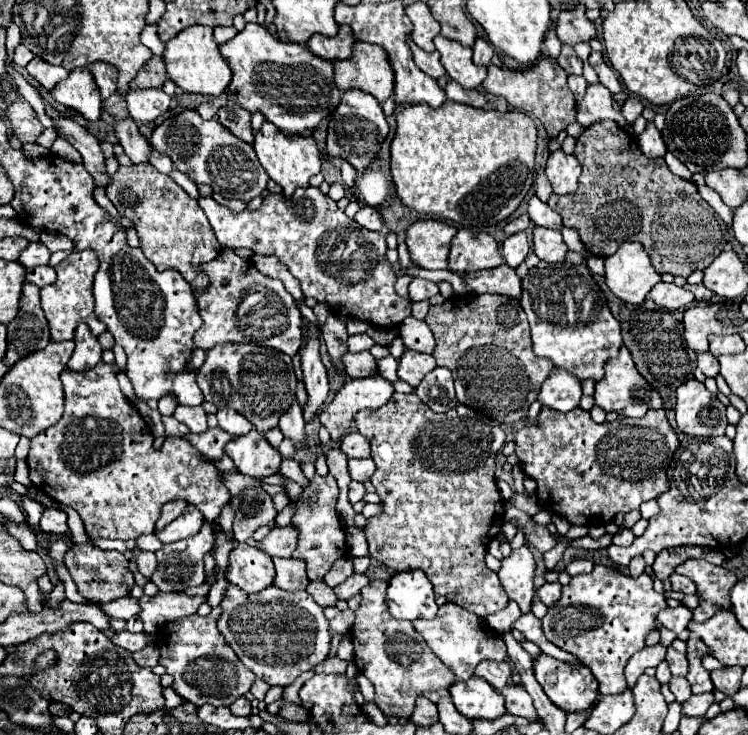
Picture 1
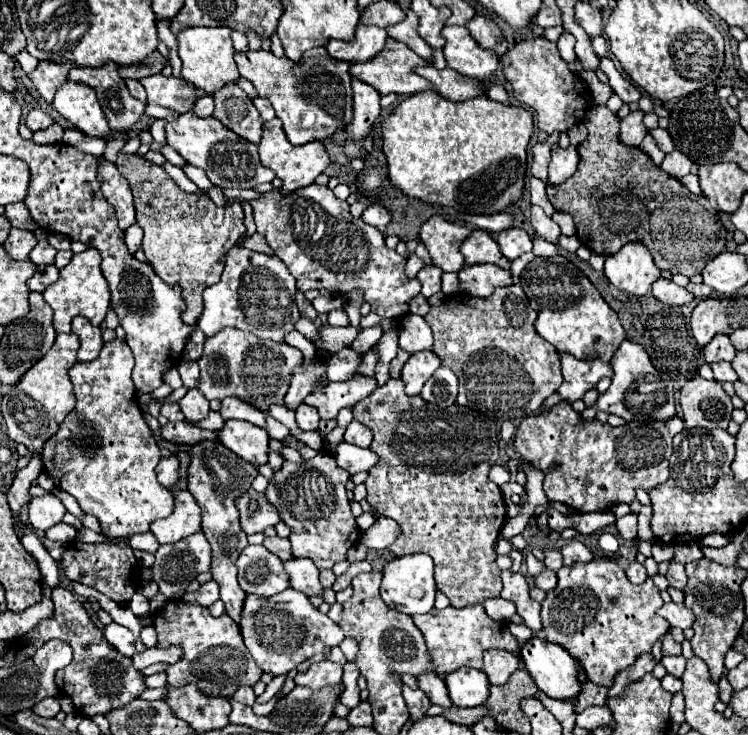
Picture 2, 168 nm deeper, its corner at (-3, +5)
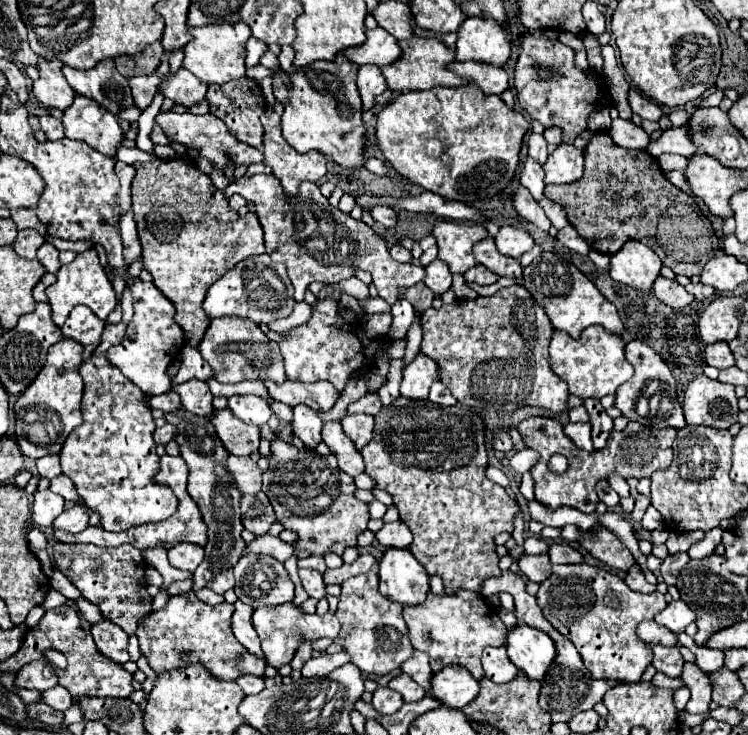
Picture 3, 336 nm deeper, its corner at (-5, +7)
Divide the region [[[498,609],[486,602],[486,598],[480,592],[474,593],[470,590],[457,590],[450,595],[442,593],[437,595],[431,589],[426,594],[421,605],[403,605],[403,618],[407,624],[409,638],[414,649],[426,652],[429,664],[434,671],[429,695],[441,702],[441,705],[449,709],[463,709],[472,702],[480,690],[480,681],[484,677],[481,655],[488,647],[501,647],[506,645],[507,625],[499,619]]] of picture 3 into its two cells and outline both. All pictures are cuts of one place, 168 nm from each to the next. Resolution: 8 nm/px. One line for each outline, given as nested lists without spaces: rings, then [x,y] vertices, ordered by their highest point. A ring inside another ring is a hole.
[[[429,589],[421,605],[403,605],[402,611],[413,648],[428,654],[434,672],[444,666],[458,664],[477,681],[484,677],[481,661],[483,650],[506,645],[508,628],[497,613],[498,609],[489,606],[480,592],[463,589],[453,595],[437,595]]]
[[[452,664],[434,672],[429,695],[449,709],[463,709],[472,702],[480,690],[480,681],[475,680],[466,668]]]

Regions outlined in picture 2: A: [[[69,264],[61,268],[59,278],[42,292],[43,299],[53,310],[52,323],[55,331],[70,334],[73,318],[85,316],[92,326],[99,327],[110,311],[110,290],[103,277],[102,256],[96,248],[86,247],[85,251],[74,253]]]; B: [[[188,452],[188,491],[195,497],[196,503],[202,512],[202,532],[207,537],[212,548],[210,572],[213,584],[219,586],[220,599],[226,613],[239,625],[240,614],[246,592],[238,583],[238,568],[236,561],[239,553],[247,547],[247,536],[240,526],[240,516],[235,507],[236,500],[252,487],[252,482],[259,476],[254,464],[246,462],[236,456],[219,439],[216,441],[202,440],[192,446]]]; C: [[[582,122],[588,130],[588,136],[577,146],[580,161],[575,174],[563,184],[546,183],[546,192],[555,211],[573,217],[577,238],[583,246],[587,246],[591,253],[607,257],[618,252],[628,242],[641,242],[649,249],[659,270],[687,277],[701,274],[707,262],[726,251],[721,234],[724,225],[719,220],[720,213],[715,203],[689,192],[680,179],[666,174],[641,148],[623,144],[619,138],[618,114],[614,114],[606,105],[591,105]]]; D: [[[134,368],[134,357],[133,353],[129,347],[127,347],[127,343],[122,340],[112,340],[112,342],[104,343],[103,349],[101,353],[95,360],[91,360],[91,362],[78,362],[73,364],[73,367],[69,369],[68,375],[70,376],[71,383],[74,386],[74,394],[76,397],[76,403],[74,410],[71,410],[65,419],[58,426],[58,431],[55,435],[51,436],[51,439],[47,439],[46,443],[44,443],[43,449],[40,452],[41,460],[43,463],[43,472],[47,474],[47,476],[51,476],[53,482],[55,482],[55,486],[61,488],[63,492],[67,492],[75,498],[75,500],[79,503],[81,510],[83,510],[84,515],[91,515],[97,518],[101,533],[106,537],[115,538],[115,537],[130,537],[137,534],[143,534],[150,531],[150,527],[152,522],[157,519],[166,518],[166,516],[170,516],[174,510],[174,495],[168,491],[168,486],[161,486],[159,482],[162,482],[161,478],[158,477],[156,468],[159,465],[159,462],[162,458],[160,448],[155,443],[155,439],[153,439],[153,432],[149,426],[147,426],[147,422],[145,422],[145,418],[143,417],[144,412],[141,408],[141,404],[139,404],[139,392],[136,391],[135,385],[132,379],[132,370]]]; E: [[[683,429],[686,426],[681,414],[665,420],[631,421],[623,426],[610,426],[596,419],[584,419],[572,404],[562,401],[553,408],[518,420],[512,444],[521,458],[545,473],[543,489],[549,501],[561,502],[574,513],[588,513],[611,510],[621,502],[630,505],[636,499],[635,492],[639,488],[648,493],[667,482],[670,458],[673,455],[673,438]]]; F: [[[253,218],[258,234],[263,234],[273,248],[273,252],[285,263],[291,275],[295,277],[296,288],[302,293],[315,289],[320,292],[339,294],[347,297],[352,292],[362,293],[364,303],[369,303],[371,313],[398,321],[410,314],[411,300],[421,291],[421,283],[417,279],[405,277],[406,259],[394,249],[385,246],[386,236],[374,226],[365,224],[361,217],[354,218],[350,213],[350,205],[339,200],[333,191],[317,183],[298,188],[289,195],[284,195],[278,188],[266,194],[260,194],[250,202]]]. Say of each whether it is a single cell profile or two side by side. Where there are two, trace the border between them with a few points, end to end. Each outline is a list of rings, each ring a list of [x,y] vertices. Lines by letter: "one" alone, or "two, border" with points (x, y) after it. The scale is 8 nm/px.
A: one
B: one
C: one
D: one
E: one
F: one

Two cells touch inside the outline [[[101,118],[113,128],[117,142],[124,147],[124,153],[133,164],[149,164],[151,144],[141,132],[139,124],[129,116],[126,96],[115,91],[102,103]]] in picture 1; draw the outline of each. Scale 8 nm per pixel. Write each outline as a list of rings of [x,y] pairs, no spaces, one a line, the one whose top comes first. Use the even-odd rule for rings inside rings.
[[[115,91],[108,99],[105,99],[102,107],[103,110],[109,113],[112,118],[115,118],[115,120],[122,120],[125,119],[125,117],[129,117],[126,96],[118,93],[118,91]]]
[[[104,110],[101,112],[101,118],[113,128],[117,142],[124,147],[124,153],[132,160],[133,164],[149,164],[151,144],[138,131],[137,121],[130,116],[122,120],[115,120]]]

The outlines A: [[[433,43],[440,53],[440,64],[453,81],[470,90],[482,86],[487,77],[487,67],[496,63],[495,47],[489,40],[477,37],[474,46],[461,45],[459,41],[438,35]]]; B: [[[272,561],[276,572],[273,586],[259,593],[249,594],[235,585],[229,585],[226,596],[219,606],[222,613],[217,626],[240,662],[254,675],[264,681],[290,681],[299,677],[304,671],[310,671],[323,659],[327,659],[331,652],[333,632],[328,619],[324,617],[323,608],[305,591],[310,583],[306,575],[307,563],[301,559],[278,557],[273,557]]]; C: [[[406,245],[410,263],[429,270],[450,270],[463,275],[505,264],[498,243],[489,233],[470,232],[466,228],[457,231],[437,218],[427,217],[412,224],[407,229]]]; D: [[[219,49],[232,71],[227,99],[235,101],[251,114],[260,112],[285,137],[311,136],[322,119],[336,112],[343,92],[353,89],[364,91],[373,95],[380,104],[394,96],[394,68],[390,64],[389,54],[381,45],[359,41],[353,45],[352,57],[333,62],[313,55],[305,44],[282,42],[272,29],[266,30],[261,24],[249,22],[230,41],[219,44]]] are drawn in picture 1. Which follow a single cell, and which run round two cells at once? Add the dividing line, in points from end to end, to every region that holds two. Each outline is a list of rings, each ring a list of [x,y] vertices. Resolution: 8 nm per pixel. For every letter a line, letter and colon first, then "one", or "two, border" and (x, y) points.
A: two, border (472, 48), (472, 61), (475, 64), (481, 64), (486, 67)
B: two, border (273, 586), (275, 585), (284, 590), (304, 590)
C: two, border (457, 231), (450, 243), (447, 256), (448, 269)
D: two, border (333, 62), (333, 81), (342, 92)

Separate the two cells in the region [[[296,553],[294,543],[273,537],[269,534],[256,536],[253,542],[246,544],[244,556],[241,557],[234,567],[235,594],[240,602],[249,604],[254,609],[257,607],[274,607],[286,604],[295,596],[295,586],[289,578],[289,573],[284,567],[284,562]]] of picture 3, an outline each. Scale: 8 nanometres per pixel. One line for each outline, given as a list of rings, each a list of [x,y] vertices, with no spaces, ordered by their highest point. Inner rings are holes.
[[[264,534],[256,536],[253,542],[246,544],[244,553],[268,555],[284,563],[288,558],[292,558],[296,553],[296,548],[294,548],[294,543],[284,541],[281,537]]]
[[[246,554],[241,557],[234,567],[234,587],[235,594],[240,602],[249,604],[254,609],[257,607],[274,607],[286,604],[295,596],[295,586],[289,578],[289,573],[284,567],[284,563],[278,562],[268,555]]]

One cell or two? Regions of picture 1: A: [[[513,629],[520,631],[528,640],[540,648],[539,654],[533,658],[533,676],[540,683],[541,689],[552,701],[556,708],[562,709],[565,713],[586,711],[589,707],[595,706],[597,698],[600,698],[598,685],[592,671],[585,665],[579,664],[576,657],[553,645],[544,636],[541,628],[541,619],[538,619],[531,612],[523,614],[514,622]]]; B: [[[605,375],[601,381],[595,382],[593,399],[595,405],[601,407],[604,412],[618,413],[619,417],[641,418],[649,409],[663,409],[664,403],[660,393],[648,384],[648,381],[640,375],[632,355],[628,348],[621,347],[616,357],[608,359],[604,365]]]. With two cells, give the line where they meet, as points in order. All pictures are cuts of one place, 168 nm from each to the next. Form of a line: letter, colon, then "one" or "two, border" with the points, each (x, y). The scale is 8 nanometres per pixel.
A: two, border (540, 652), (546, 652), (559, 660), (576, 662)
B: one

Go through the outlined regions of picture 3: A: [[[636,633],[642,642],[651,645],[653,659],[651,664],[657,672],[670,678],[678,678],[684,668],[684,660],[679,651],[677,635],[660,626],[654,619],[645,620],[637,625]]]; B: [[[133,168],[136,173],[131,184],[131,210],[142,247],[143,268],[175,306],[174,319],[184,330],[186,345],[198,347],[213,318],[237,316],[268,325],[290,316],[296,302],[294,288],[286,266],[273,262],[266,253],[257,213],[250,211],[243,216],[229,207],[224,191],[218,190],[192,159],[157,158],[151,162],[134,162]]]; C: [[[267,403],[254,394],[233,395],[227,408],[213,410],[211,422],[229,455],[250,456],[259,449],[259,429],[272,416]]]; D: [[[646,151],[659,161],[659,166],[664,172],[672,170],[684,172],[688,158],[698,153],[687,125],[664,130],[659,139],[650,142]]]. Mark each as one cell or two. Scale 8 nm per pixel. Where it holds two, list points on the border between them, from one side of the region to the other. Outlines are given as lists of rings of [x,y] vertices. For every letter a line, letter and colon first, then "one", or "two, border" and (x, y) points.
A: two, border (651, 645), (657, 643), (667, 646), (678, 646)
B: two, border (265, 253), (251, 255), (242, 259), (206, 290), (201, 305), (202, 309), (211, 319)
C: two, border (227, 407), (244, 422), (259, 427)
D: two, border (655, 158), (662, 153), (671, 152), (683, 155), (687, 159)

